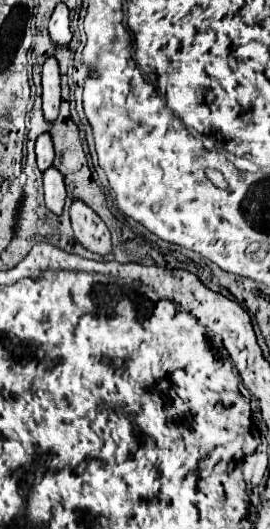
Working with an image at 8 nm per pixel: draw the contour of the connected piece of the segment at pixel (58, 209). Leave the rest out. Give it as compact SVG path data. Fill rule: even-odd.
M49 167L43 173L43 185L45 185L45 205L47 205L47 209L55 215L61 215L63 205L65 205L63 175L55 167Z

